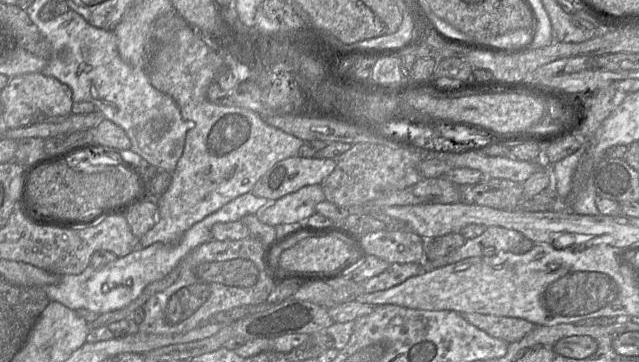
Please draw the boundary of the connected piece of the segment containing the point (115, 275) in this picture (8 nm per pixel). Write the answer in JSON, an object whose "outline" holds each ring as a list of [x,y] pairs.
{"outline":[[[252,192],[245,193],[195,223],[183,234],[177,244],[156,242],[144,248],[138,247],[130,254],[118,257],[116,261],[103,268],[94,268],[89,265],[78,275],[62,275],[58,284],[46,285],[43,289],[50,301],[57,301],[74,311],[87,309],[100,315],[122,309],[135,300],[148,284],[170,273],[190,251],[211,240],[211,227],[215,223],[241,220],[246,215],[255,214],[267,203],[267,198],[257,197]]]}

